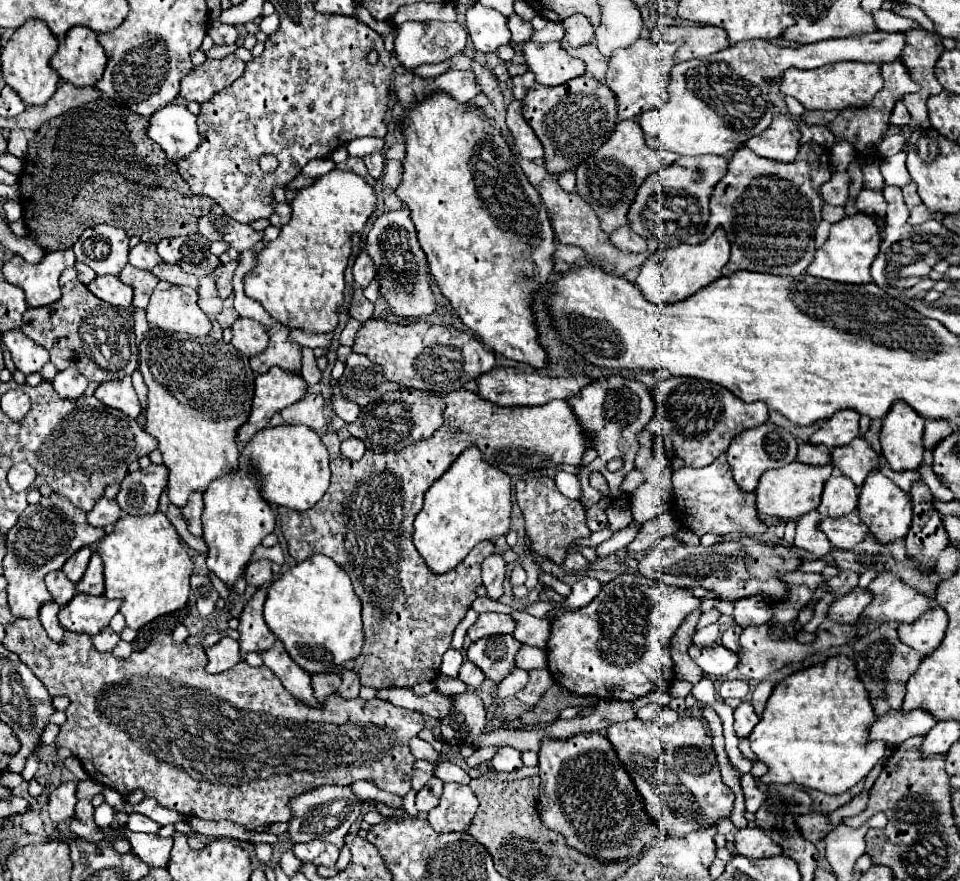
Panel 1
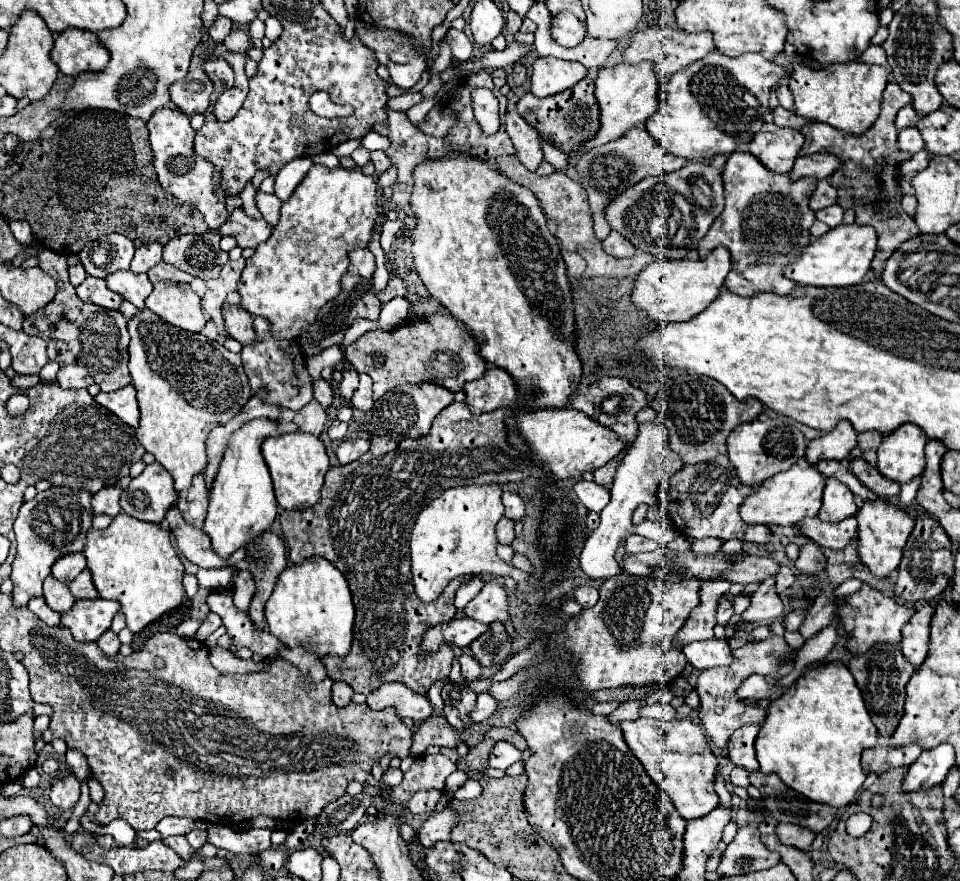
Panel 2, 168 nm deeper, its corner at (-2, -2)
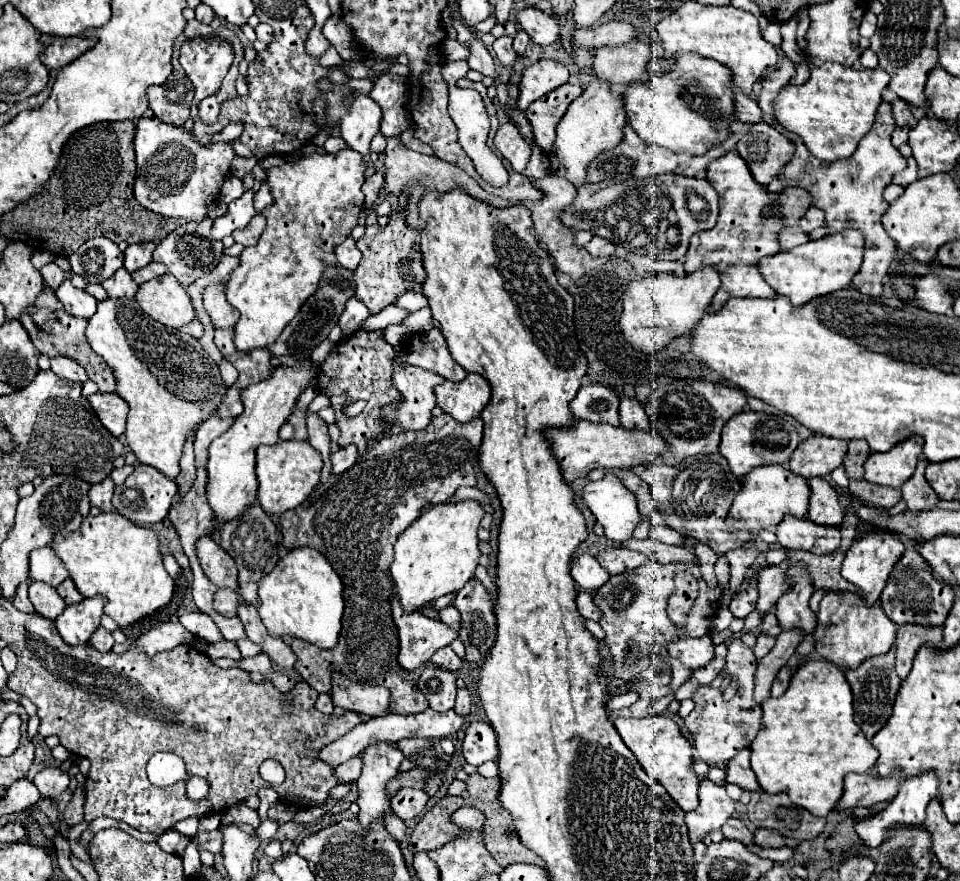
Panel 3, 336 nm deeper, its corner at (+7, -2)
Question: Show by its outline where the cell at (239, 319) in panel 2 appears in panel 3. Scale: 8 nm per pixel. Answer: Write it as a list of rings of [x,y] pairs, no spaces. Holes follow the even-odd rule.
[[[212,284],[204,290],[204,308],[214,328],[232,328],[238,322],[238,310],[228,304],[226,288],[222,284]]]

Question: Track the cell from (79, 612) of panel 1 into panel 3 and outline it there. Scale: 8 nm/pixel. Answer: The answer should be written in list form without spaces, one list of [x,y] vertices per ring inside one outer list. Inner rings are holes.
[[[96,596],[96,598],[84,598],[78,604],[66,606],[66,610],[54,620],[64,642],[72,646],[88,644],[92,632],[100,626],[104,604],[106,604],[106,598]]]

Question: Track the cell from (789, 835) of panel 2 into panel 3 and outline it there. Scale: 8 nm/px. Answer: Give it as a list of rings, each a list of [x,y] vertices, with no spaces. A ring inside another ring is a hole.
[[[758,828],[754,832],[754,842],[760,848],[780,848],[780,846],[784,846],[784,836],[780,832],[774,832],[768,828]]]

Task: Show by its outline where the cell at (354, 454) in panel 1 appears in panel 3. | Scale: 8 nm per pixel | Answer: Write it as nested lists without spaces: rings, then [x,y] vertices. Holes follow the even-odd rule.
[[[348,444],[346,448],[338,448],[336,452],[332,452],[330,460],[332,460],[332,472],[342,474],[350,466],[354,466],[354,462],[358,460],[358,450],[354,448],[354,444]]]

